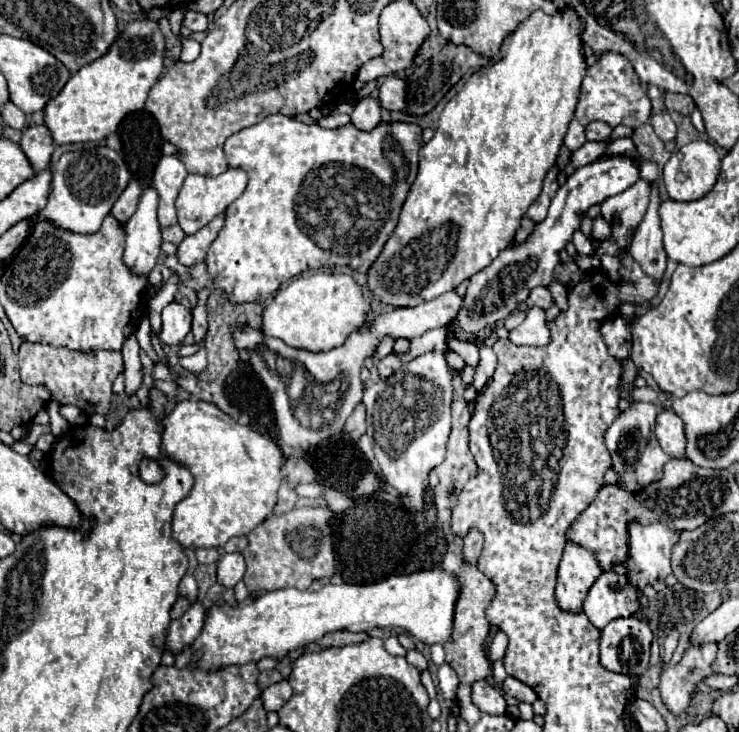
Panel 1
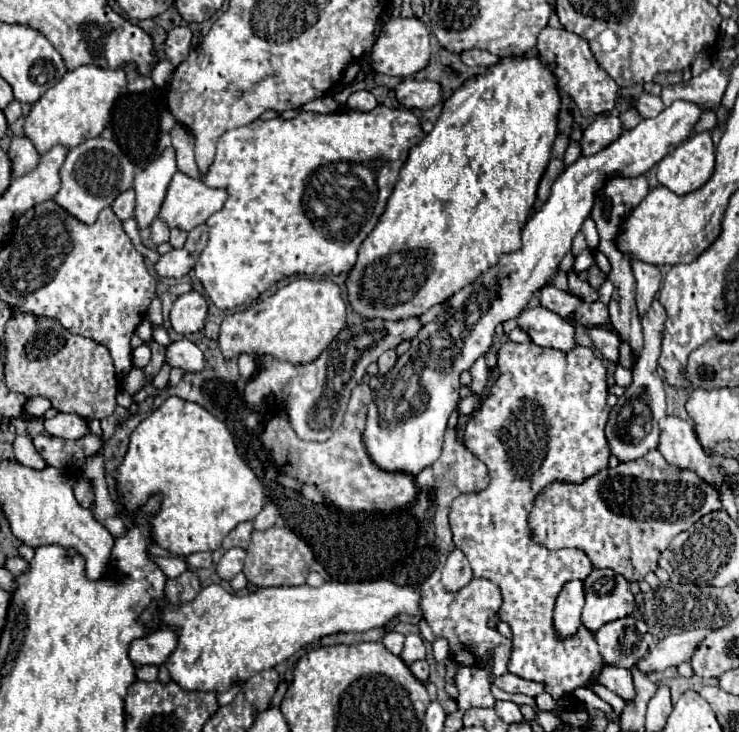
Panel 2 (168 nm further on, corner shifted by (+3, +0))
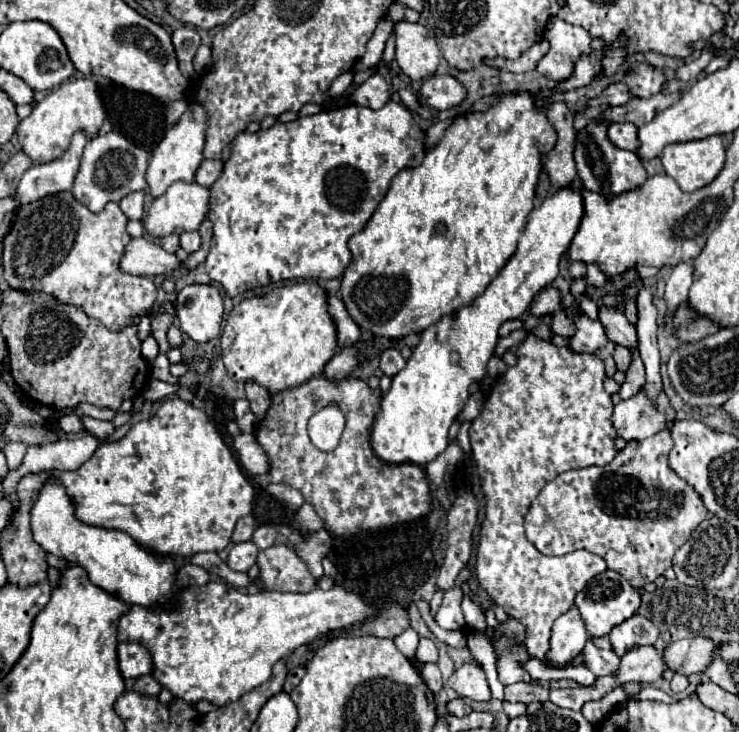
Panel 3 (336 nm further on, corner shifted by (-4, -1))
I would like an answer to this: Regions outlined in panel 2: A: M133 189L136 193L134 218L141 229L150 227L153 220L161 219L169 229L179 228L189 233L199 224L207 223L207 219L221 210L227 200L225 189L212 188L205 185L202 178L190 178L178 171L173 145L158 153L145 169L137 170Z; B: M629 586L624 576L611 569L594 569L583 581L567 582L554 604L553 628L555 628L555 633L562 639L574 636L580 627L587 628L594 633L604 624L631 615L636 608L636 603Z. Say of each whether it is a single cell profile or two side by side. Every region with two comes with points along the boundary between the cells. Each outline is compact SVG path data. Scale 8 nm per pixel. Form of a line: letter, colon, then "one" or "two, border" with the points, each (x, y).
A: two, border (177, 170), (168, 182), (162, 203), (156, 215), (157, 218)
B: two, border (583, 581), (584, 603), (580, 613), (582, 626)

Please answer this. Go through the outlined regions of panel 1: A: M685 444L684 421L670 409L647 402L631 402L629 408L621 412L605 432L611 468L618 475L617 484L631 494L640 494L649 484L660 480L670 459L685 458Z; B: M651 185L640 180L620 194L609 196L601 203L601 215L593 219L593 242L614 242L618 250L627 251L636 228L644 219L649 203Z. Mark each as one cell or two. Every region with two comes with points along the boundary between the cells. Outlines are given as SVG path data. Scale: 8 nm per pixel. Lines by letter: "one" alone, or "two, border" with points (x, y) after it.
A: two, border (662, 408), (654, 420), (653, 431), (657, 442), (671, 458)
B: two, border (601, 215), (609, 224), (611, 239)

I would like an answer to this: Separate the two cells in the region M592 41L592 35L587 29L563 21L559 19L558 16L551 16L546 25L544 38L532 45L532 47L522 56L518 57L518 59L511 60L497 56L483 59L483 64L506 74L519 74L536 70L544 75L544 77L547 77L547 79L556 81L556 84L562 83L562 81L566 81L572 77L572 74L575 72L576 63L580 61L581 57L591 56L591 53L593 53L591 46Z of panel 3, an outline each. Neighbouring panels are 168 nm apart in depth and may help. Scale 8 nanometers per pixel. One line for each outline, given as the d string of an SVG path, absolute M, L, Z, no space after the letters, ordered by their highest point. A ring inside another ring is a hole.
M558 16L550 17L543 39L548 40L550 50L540 59L535 70L556 84L570 79L581 57L593 53L591 33Z
M541 39L541 41L532 45L526 53L516 60L497 56L483 59L483 64L506 74L526 73L526 71L535 70L540 59L542 59L544 55L547 55L549 50L550 44L548 44L548 40Z

